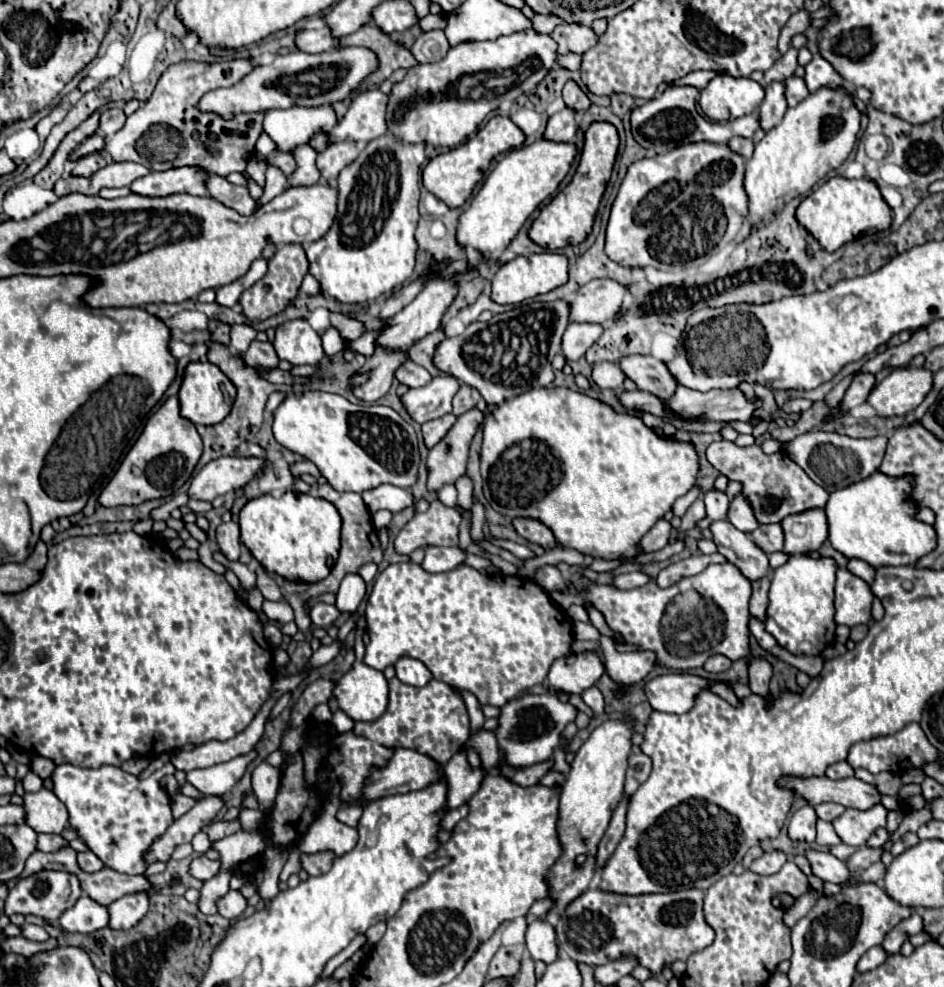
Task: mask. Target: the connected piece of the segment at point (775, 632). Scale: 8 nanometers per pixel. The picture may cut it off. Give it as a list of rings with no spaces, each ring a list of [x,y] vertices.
[[[793,555],[789,561],[771,573],[769,605],[765,613],[765,629],[775,637],[777,645],[791,655],[821,655],[835,641],[833,621],[833,587],[835,561],[821,557]]]

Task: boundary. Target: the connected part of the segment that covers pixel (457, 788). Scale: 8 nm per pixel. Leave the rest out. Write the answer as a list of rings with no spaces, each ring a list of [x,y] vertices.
[[[455,755],[453,761],[445,767],[447,775],[447,805],[445,811],[457,809],[467,803],[481,787],[485,771],[483,767],[471,767],[465,755]]]

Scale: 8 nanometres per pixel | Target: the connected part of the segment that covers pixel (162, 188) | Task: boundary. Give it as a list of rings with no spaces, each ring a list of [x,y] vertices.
[[[169,169],[161,173],[149,173],[137,181],[131,183],[131,193],[143,195],[143,197],[167,197],[175,193],[189,193],[197,197],[205,197],[205,181],[207,173],[201,173],[201,169]]]

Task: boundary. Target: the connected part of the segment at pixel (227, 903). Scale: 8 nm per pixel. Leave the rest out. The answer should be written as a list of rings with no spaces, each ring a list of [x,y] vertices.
[[[229,891],[227,895],[217,899],[217,911],[225,919],[241,917],[243,911],[245,911],[245,905],[247,905],[247,901],[245,901],[245,897],[239,891]]]

